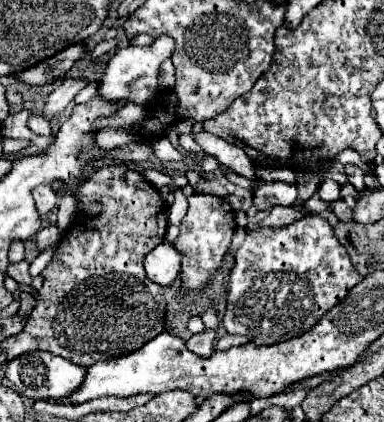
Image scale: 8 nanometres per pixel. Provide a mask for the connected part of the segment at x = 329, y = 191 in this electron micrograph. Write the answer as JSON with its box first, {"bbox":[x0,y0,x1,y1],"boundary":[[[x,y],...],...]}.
{"bbox":[319,180,339,202],"boundary":[[[323,180],[321,188],[319,188],[319,198],[325,200],[325,202],[333,202],[333,200],[339,200],[339,184],[333,182],[333,180]]]}

